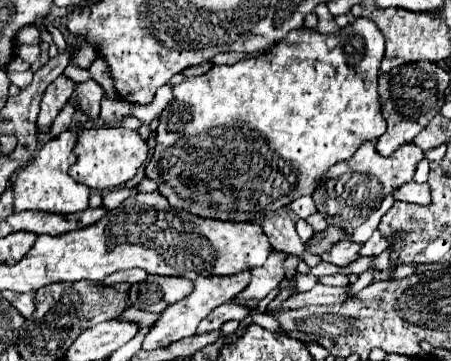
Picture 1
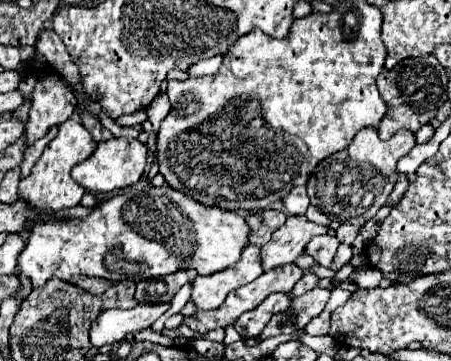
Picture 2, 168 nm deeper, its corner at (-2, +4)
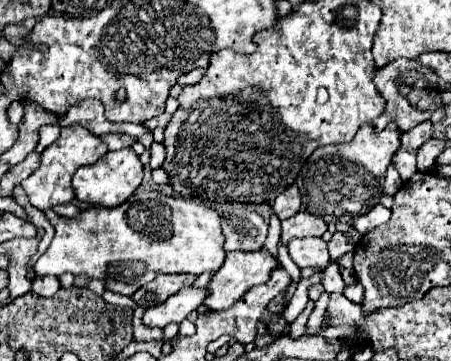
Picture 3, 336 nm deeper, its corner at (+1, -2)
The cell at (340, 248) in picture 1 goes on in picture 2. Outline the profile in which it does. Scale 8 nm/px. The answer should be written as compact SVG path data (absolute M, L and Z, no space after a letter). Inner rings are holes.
M320 235L320 237L312 237L312 241L308 241L306 245L306 253L318 263L318 265L324 265L324 267L330 267L332 263L332 257L338 249L338 239L334 235Z

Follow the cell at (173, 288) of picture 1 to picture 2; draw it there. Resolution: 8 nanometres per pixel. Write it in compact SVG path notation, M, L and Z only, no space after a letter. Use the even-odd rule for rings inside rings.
M182 269L168 277L140 281L136 285L136 301L138 303L170 303L172 297L178 293L178 289L184 283L194 281L196 277L198 277L196 269Z

